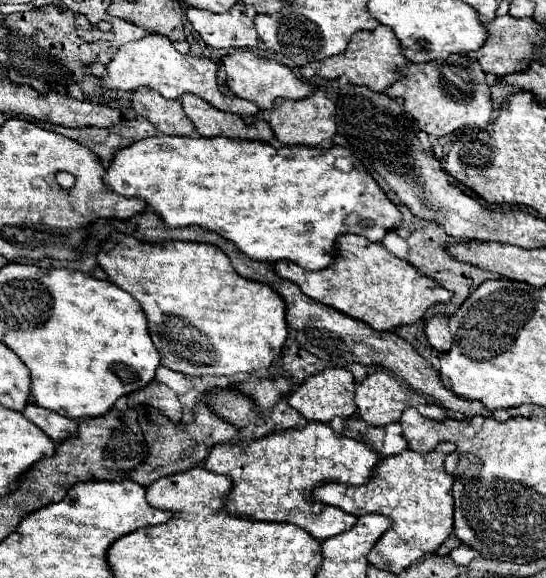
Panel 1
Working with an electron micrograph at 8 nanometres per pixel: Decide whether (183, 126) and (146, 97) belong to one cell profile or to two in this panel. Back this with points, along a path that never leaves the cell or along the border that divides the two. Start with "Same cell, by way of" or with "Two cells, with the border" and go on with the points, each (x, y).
Same cell, by way of (164, 116)

